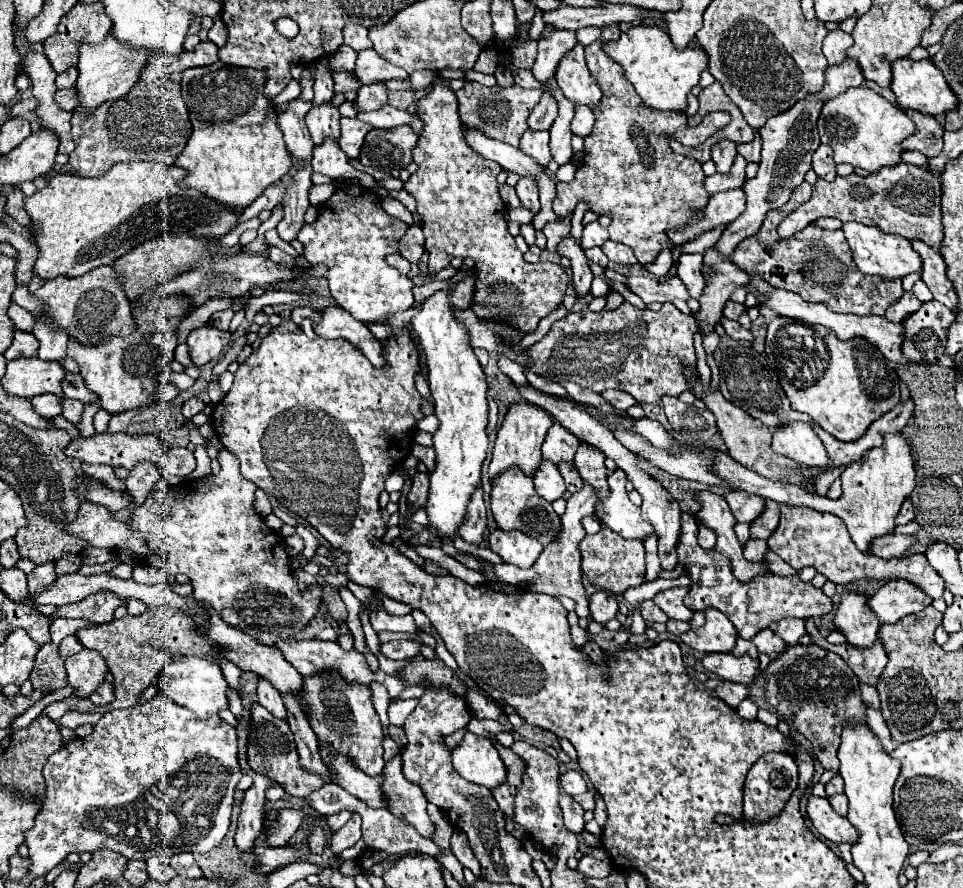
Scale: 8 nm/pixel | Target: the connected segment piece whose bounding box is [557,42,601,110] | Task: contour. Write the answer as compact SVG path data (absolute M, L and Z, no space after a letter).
M577 42L571 54L559 62L557 84L563 90L565 98L571 100L575 106L585 104L595 110L601 104L601 90L585 66L581 42Z

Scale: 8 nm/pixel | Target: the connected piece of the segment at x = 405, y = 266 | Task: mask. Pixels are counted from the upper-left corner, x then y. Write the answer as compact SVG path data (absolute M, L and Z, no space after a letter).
M395 252L395 254L389 254L387 258L385 258L385 262L389 264L389 266L393 266L393 268L397 268L401 274L409 274L409 262L399 254L399 252Z

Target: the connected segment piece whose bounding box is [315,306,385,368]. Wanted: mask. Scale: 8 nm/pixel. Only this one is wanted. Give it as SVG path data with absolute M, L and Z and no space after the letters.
M325 308L323 310L323 320L315 324L315 332L323 338L343 338L349 340L361 354L375 366L383 368L385 358L383 358L383 344L371 334L371 330L355 320L349 312L343 308Z

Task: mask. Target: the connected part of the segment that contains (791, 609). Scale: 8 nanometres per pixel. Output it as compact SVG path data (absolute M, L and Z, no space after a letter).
M683 514L681 516L681 536L679 536L679 544L677 544L677 554L679 554L679 564L685 568L685 576L691 580L689 584L689 594L685 596L685 606L691 608L693 612L705 612L707 608L715 608L719 612L723 612L733 626L737 628L737 634L745 640L751 640L759 630L767 628L771 622L779 622L783 618L821 618L825 614L829 614L833 610L833 600L829 596L825 596L823 590L815 588L811 582L801 582L797 576L777 576L773 572L765 572L759 574L755 578L751 578L749 582L739 582L733 576L733 568L729 564L727 558L723 558L719 552L715 550L705 550L699 546L697 542L697 522L691 514Z

